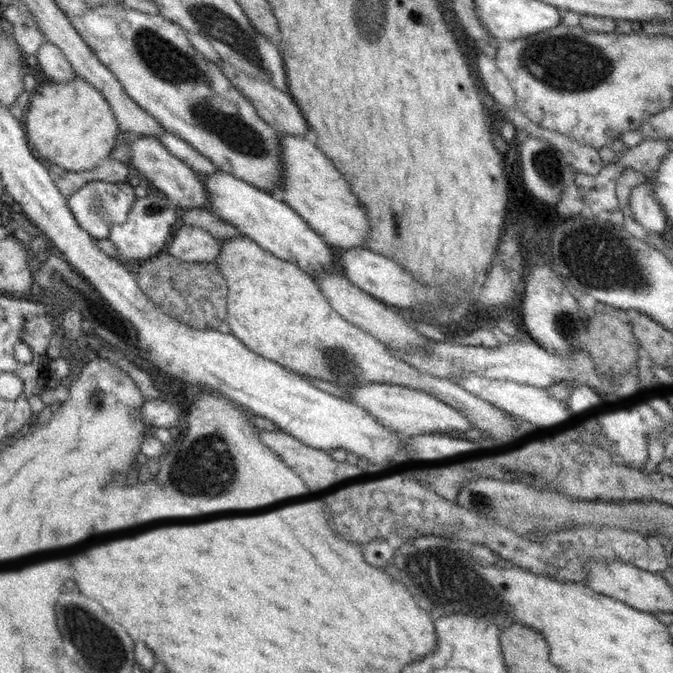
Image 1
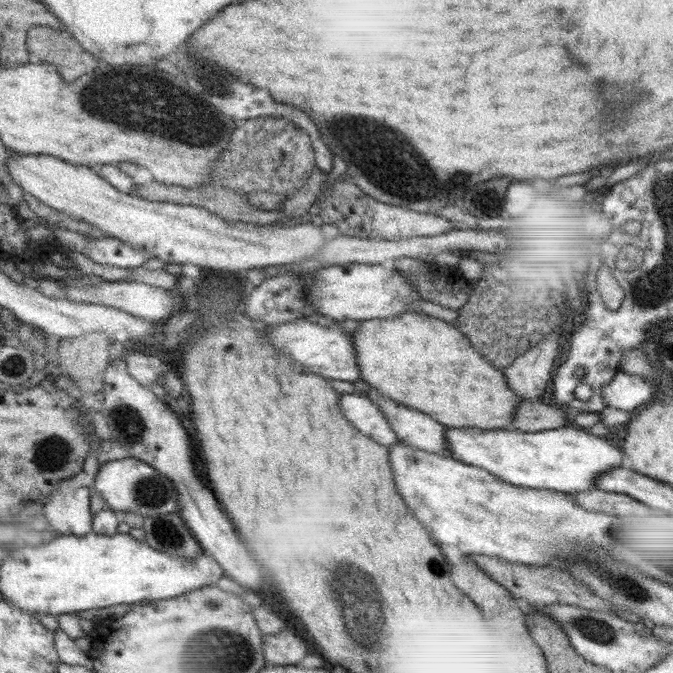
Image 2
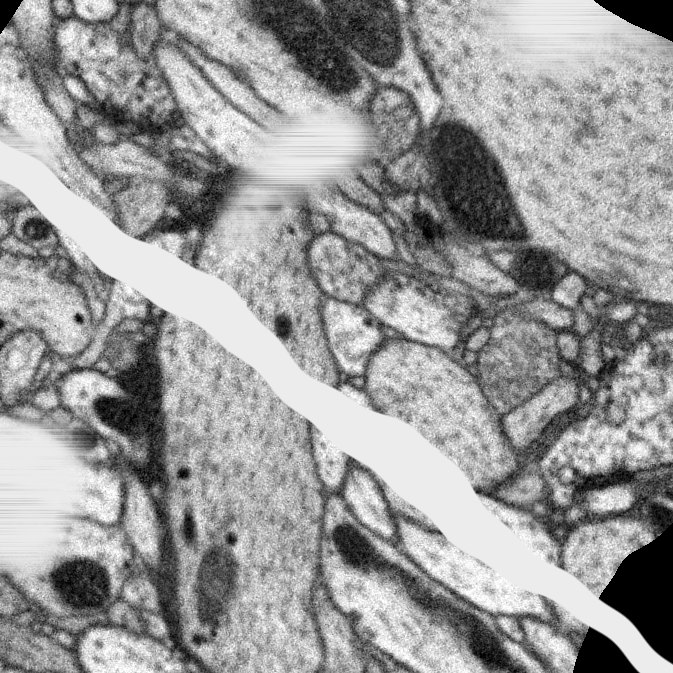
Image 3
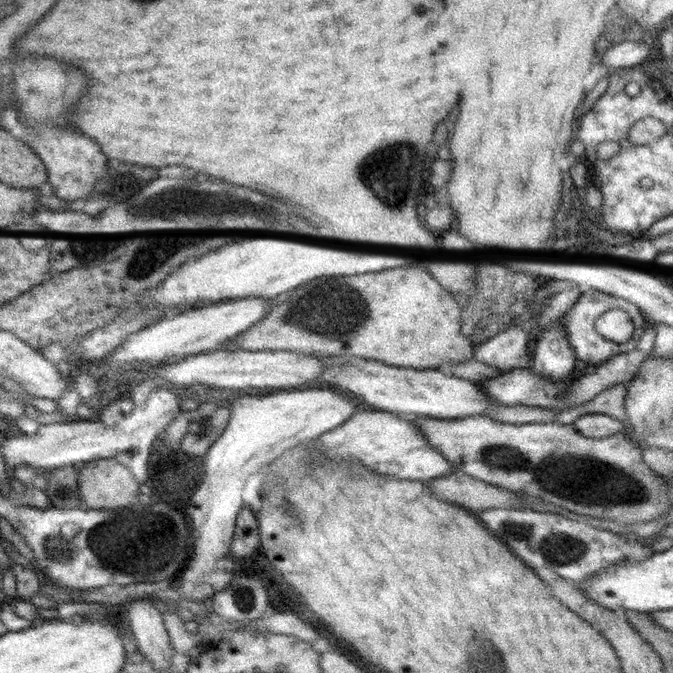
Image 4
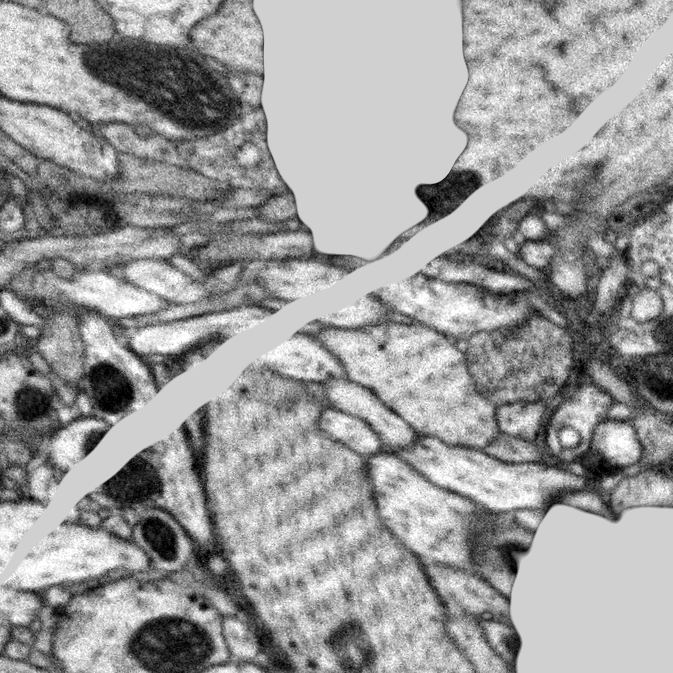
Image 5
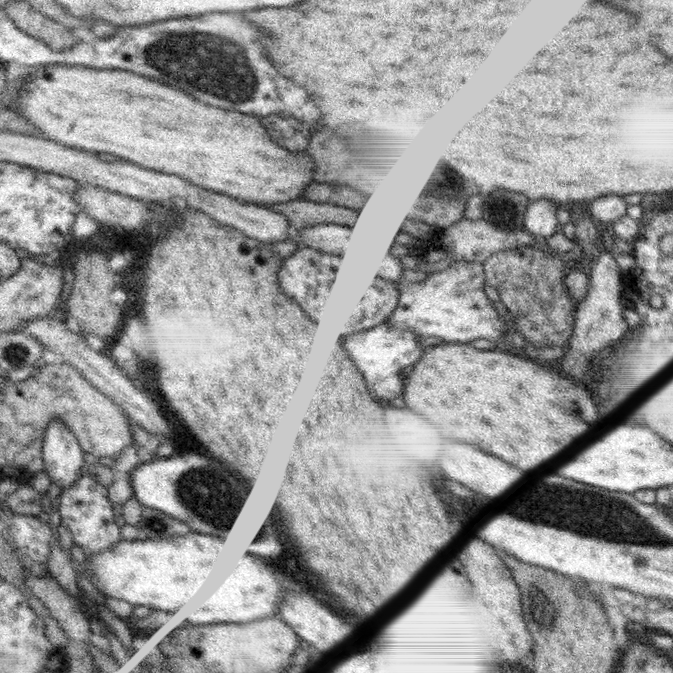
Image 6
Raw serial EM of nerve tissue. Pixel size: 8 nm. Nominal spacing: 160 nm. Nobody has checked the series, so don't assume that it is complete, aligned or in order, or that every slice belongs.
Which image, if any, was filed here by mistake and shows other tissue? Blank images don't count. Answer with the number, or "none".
none

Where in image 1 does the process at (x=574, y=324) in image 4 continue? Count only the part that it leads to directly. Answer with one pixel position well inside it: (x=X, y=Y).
(x=95, y=206)

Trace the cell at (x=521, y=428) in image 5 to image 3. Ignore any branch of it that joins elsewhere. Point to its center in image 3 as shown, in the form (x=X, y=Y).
(x=520, y=426)

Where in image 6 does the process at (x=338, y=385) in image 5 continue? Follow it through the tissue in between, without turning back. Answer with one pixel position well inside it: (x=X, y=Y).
(x=468, y=465)

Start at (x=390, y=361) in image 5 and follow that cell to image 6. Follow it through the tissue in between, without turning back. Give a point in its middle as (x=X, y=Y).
(x=490, y=398)

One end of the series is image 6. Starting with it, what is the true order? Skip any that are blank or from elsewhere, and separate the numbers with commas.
6, 3, 2, 5, 1, 4

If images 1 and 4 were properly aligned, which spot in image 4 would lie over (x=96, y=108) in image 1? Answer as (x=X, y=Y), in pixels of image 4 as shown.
(x=662, y=411)

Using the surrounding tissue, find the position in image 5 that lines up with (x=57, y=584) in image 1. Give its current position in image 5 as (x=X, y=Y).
(x=559, y=20)

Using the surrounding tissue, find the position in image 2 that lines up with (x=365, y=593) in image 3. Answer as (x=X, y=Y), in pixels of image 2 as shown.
(x=484, y=527)

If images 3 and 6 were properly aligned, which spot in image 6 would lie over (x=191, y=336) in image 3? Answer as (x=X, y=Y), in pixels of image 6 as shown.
(x=200, y=381)

